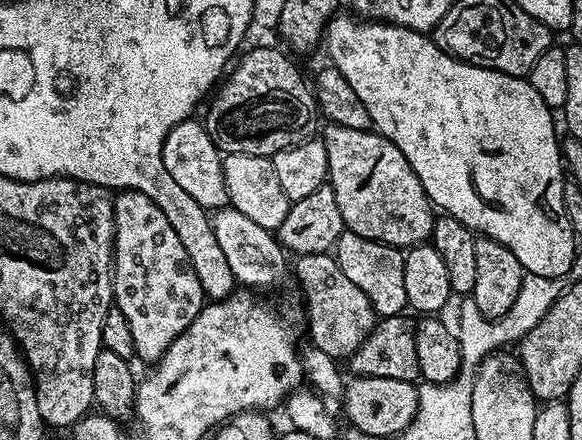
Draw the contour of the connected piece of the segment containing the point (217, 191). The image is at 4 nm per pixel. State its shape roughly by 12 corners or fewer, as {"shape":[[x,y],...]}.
{"shape":[[199,120],[166,135],[162,163],[203,209],[228,205],[224,157]]}

